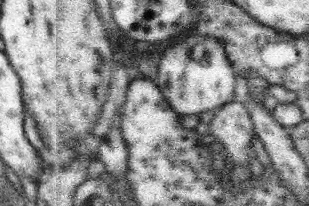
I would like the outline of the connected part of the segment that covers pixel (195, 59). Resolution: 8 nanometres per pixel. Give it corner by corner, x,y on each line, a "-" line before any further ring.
197,33
165,49
159,65
157,82
171,101
171,105
182,115
201,115
207,111
218,111
229,103
237,89
237,74
227,45
219,37

